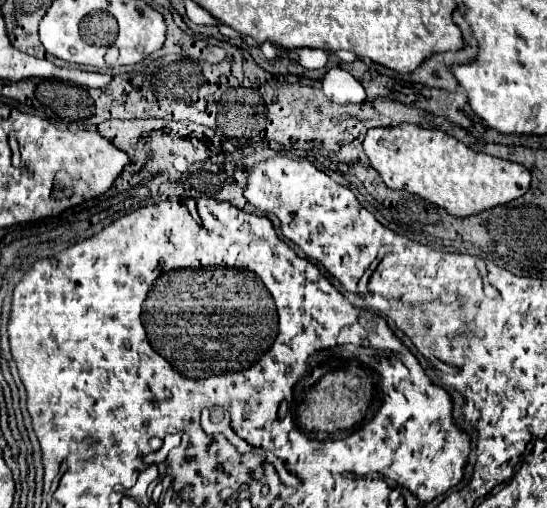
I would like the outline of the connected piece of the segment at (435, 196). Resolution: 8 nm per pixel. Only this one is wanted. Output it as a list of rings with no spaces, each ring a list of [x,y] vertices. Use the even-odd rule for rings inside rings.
[[[407,122],[399,126],[371,128],[365,134],[363,150],[389,188],[417,194],[445,208],[453,216],[471,216],[497,204],[511,202],[523,196],[531,182],[529,170],[521,164],[475,152],[441,130],[421,128]]]

